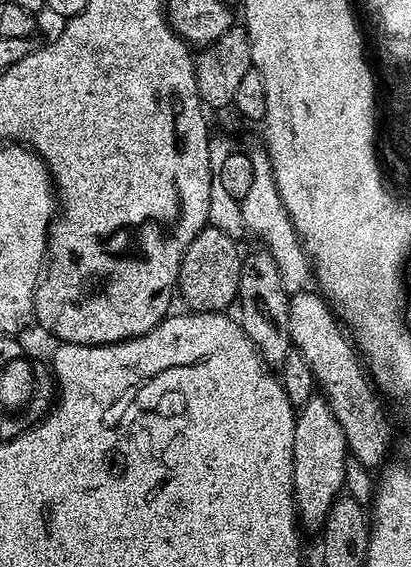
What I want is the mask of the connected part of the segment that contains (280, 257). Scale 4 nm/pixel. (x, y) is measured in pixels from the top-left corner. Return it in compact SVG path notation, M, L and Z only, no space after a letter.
M269 155L257 156L252 169L252 186L240 201L242 207L242 223L259 239L257 241L276 263L279 269L283 288L291 295L301 291L313 291L316 287L314 267L310 263L310 255L304 249L292 221L288 217L288 209L284 209L284 201L280 197L280 189L276 189L276 177L272 173Z

